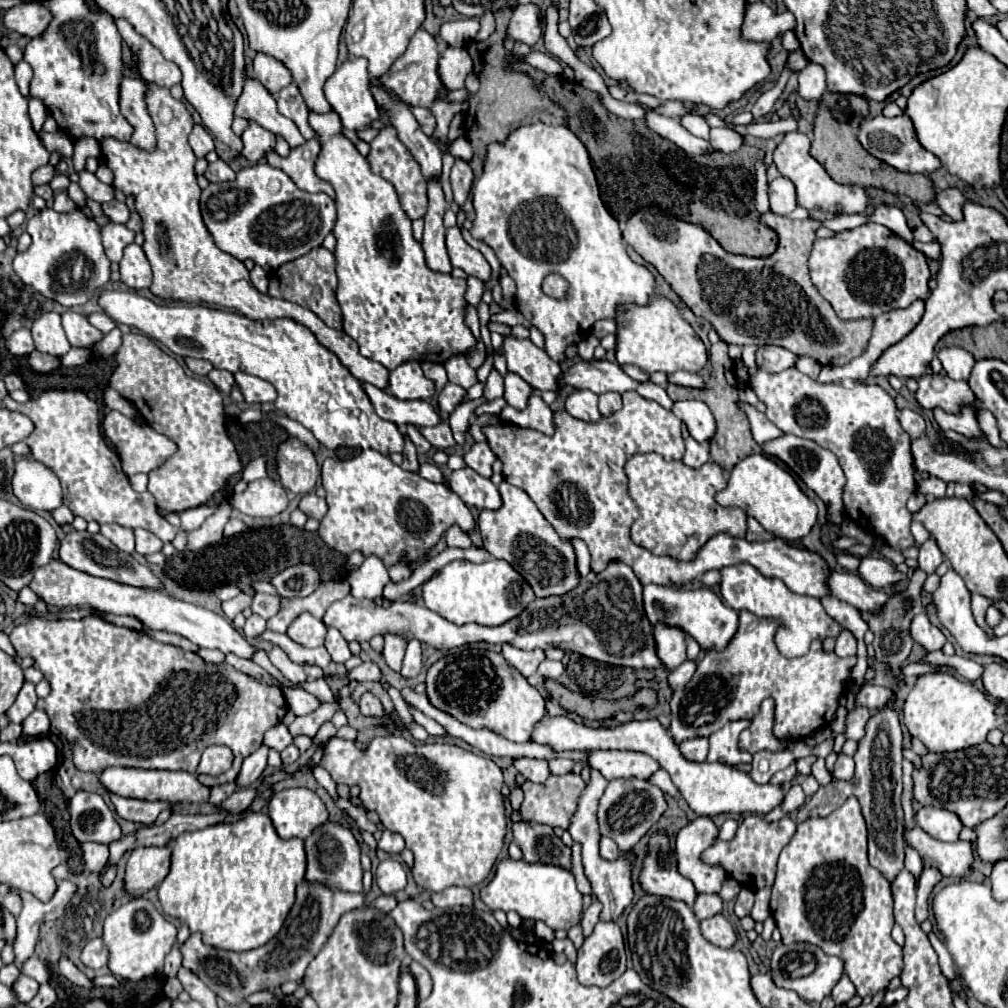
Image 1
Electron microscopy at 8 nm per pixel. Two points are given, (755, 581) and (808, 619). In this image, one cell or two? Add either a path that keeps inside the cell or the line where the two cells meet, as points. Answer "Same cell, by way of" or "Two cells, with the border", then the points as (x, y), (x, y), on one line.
Same cell, by way of (785, 597)

